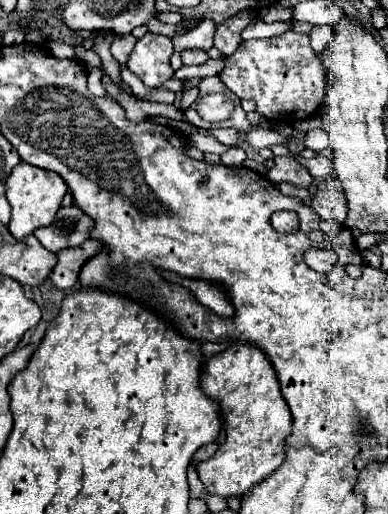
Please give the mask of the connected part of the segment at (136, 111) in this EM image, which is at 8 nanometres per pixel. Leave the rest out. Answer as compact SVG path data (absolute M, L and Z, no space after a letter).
M103 76L103 86L105 86L109 96L113 96L115 100L121 102L121 106L127 112L127 118L133 120L133 122L139 122L139 120L145 120L145 118L151 118L151 116L165 116L165 118L173 118L173 120L183 120L183 112L179 108L175 108L173 104L135 100L129 94L121 92L107 76Z

